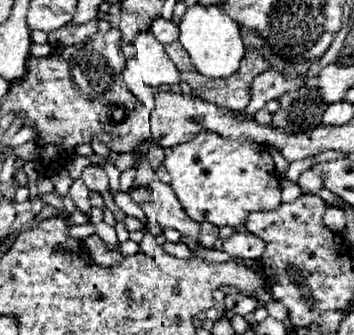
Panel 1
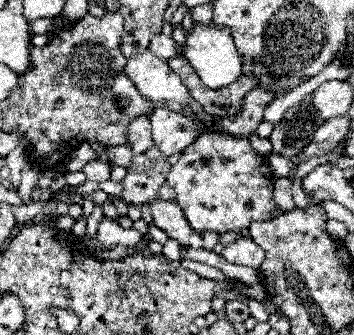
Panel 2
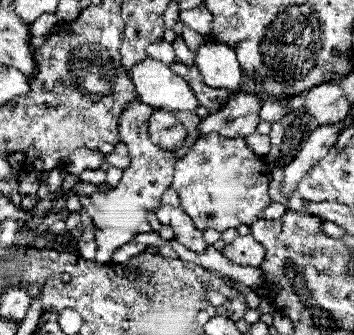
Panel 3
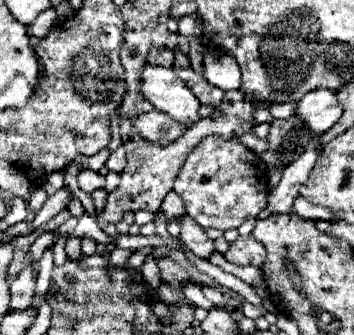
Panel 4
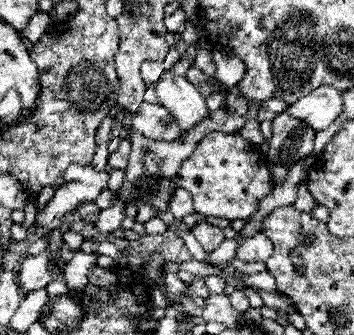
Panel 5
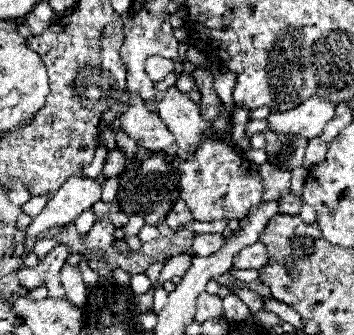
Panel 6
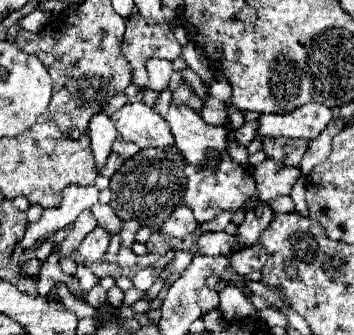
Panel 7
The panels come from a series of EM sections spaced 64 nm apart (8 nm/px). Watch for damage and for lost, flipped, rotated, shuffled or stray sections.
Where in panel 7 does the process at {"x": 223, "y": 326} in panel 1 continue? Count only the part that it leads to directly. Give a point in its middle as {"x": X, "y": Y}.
{"x": 208, "y": 300}

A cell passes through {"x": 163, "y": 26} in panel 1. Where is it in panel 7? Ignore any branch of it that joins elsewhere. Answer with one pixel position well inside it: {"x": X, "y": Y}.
{"x": 160, "y": 71}

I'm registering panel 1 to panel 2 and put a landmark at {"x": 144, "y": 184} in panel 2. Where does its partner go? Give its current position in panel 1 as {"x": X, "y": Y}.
{"x": 144, "y": 194}

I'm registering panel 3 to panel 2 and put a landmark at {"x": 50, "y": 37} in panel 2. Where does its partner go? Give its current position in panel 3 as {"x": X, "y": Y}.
{"x": 50, "y": 37}

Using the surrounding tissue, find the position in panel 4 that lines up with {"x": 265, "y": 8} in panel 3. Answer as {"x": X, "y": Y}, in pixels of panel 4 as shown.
{"x": 265, "y": 8}

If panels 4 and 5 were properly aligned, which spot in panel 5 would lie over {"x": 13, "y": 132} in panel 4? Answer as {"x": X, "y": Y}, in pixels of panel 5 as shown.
{"x": 8, "y": 139}

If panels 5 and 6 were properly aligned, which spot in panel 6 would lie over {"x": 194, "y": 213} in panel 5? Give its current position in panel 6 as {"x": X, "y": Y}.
{"x": 189, "y": 220}

